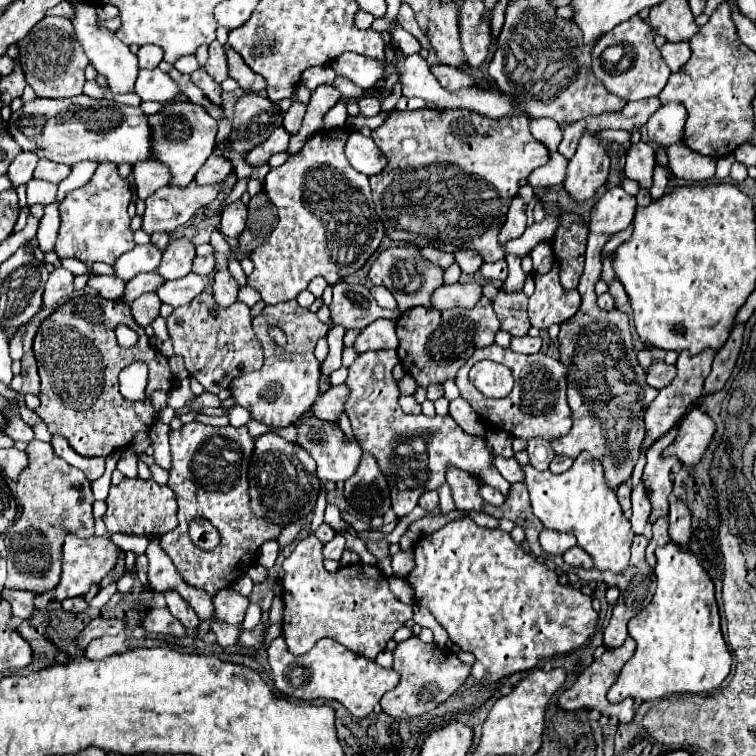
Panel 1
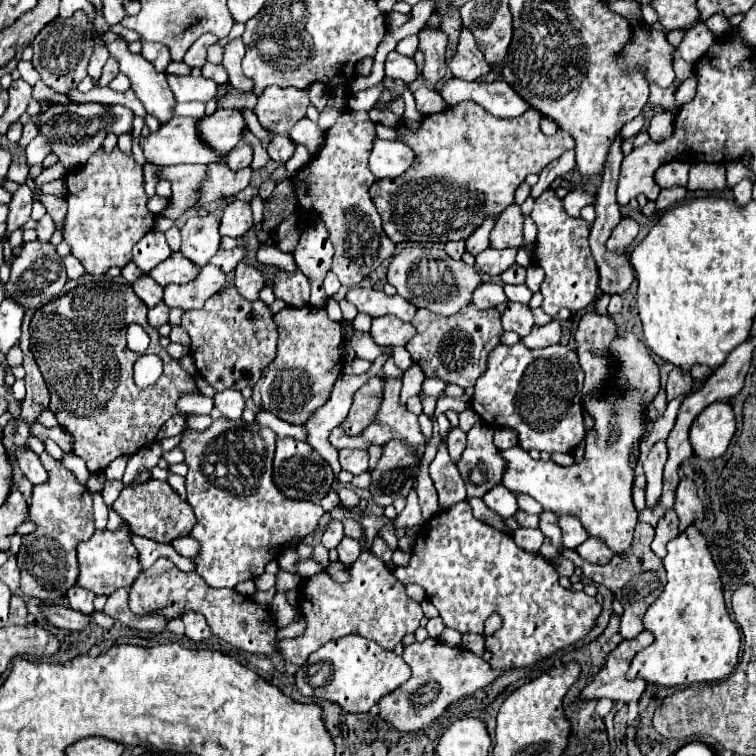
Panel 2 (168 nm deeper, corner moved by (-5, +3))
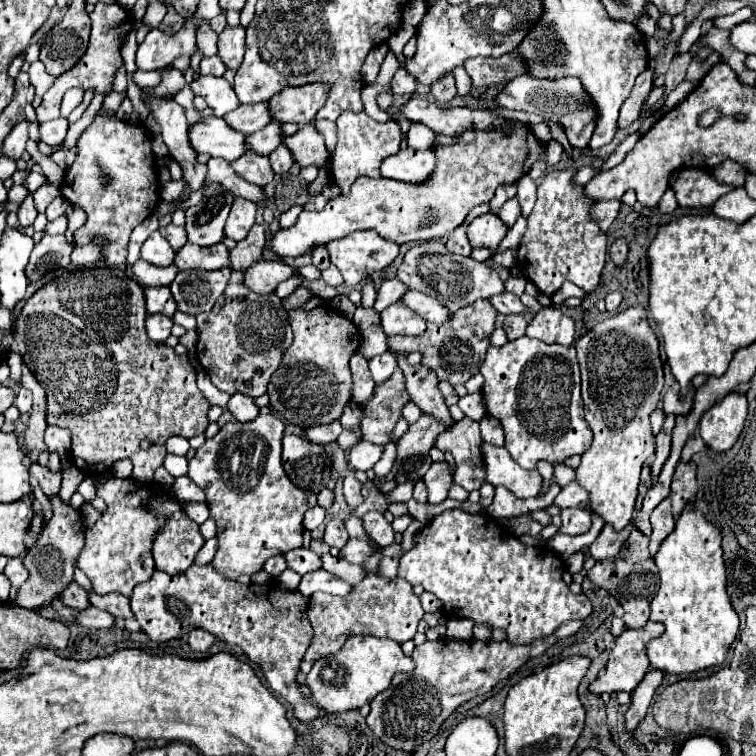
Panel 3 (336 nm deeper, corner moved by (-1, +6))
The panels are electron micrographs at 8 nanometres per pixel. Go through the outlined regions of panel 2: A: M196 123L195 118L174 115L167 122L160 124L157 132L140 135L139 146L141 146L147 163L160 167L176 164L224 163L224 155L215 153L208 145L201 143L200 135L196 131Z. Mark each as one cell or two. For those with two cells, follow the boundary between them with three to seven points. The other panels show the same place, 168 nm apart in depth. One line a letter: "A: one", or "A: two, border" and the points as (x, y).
A: one

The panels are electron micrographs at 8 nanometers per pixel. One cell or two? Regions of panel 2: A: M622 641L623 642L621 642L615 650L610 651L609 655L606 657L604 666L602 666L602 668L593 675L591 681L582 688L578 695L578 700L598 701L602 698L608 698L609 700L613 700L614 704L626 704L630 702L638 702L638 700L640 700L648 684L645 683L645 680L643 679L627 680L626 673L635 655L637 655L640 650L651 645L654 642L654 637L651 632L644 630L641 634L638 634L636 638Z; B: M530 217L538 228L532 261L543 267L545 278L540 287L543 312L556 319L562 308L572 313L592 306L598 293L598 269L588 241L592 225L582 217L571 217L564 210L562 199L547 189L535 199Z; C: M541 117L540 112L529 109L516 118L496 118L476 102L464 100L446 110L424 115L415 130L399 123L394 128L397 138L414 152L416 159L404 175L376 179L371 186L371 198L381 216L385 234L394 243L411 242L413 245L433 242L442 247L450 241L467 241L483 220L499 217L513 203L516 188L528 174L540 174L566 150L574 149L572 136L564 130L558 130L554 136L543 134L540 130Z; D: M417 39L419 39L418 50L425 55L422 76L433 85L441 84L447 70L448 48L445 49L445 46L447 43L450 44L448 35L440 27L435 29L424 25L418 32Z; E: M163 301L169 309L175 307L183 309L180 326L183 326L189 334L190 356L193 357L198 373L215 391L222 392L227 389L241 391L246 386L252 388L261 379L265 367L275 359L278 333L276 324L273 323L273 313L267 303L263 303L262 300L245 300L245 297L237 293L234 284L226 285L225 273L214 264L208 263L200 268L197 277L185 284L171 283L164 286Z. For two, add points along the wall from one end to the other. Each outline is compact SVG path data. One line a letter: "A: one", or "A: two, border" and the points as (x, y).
A: one
B: one
C: one
D: one
E: two, border (226, 286), (211, 295), (199, 308), (190, 308), (184, 311)

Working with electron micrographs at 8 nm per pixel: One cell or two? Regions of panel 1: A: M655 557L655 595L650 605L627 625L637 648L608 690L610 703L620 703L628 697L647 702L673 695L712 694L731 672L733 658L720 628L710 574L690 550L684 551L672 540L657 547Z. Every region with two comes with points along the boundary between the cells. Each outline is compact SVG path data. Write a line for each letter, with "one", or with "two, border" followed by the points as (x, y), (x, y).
A: one

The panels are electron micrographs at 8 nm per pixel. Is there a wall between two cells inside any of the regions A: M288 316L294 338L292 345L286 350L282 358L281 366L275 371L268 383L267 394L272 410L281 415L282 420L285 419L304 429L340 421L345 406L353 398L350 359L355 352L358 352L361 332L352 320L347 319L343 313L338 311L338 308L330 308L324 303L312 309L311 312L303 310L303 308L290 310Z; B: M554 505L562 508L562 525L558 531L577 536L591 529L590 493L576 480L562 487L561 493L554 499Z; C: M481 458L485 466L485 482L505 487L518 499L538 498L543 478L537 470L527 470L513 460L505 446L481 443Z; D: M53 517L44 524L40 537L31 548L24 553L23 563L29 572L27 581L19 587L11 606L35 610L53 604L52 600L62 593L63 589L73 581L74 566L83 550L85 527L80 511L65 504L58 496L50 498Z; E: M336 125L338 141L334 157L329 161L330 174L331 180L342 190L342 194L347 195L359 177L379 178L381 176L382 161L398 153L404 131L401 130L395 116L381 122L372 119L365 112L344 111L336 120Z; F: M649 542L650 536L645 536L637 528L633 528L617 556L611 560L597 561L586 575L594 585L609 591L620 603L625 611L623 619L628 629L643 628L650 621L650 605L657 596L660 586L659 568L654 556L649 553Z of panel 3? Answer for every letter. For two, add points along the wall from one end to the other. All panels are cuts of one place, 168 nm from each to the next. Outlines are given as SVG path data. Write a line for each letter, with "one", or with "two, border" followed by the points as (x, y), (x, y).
A: one
B: two, border (562, 508), (582, 507), (590, 511)
C: one
D: one
E: one
F: one

